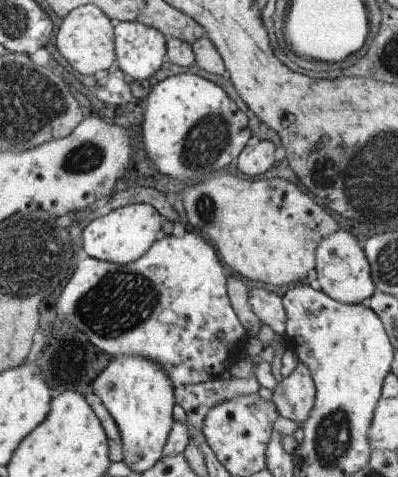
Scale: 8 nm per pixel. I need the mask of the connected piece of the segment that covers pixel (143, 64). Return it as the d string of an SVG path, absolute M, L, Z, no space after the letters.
M130 19L116 25L119 69L138 82L157 73L166 58L162 32Z

